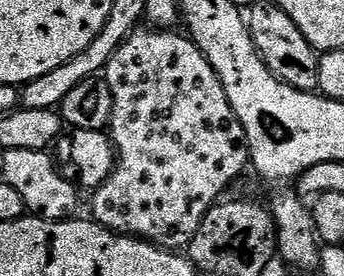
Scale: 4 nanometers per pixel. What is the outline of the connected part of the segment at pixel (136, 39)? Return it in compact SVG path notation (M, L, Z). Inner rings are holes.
M138 28L134 30L129 39L115 52L115 56L111 56L111 60L106 64L103 71L105 83L111 88L111 100L113 101L107 134L115 147L115 165L109 179L102 186L92 191L93 214L91 214L91 218L92 221L98 222L102 228L110 230L113 234L140 238L153 243L154 246L160 246L162 250L177 252L188 247L190 240L195 236L195 232L199 232L199 224L205 213L212 206L217 205L219 199L224 195L221 193L244 172L245 166L247 170L250 165L249 147L245 144L243 124L239 124L239 120L227 100L227 92L223 88L219 76L211 68L211 64L203 56L203 52L193 43L192 38L184 33L181 33L182 35L173 34L177 32L169 28L148 29Z

